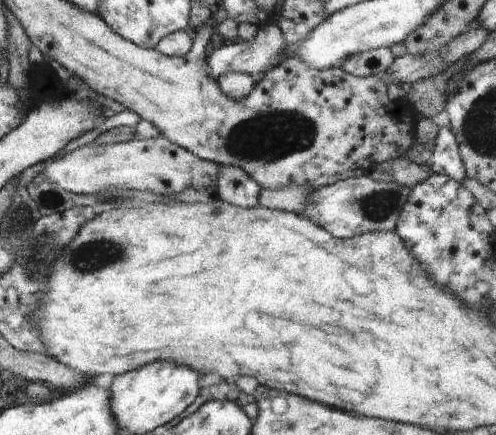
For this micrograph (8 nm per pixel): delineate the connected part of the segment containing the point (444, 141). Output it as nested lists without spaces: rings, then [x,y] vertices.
[[[439,128],[430,153],[425,156],[428,169],[438,174],[445,174],[456,182],[462,183],[467,177],[456,137],[450,128]]]

